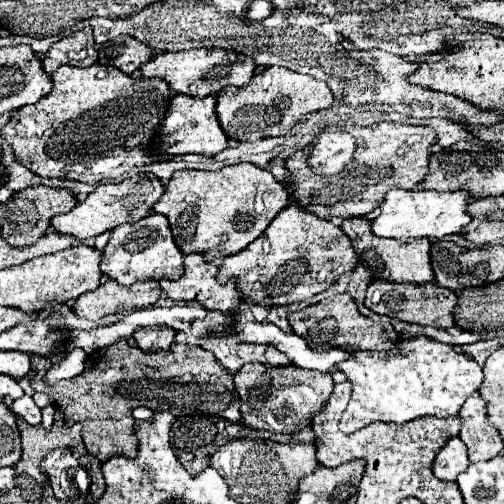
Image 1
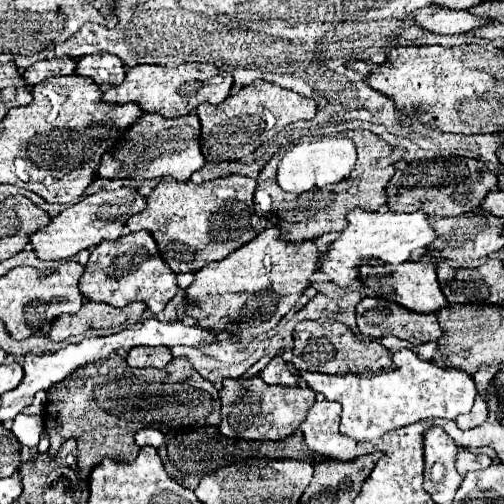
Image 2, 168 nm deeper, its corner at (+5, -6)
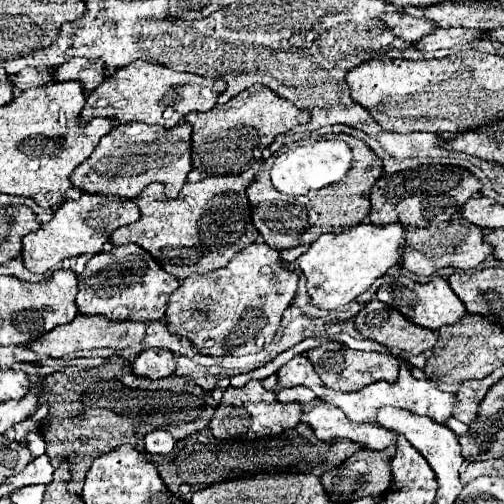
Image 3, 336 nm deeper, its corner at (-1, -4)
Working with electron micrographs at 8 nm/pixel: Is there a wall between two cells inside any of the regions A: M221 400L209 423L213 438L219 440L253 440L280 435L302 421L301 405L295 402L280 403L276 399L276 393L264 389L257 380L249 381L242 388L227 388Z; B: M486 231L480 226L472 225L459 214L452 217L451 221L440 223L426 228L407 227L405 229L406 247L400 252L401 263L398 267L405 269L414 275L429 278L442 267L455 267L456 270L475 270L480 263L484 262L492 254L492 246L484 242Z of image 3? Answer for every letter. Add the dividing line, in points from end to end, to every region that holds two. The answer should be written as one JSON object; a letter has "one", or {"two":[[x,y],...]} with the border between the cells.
{"A":"one","B":"one"}

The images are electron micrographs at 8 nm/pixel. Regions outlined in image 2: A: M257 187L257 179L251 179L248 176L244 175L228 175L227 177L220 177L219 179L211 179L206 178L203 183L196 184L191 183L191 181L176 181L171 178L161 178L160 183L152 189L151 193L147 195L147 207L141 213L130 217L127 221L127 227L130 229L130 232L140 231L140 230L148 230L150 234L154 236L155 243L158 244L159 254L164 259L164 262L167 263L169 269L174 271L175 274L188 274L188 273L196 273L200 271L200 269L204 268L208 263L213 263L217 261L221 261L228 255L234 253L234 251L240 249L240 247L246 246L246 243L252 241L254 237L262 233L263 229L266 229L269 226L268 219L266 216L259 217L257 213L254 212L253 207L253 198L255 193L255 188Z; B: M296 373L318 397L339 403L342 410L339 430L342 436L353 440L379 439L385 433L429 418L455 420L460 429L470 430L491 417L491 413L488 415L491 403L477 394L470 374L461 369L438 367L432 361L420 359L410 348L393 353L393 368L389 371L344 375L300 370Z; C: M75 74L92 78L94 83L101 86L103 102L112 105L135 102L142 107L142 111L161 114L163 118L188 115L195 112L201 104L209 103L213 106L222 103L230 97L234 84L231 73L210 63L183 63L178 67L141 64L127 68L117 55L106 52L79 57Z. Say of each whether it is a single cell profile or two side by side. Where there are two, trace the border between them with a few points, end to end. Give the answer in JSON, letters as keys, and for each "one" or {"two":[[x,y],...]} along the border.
{"A":"one","B":{"two":[[477,394],[474,397],[471,408],[455,420]]},"C":{"two":[[127,68],[123,79],[119,83],[102,87]]}}

